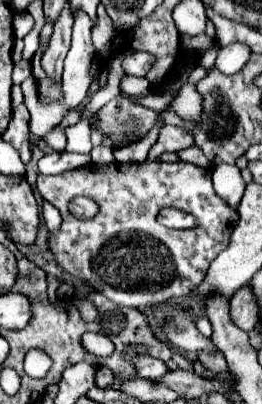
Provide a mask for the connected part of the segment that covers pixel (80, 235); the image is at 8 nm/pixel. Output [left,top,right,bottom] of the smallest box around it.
[36,161,238,311]

